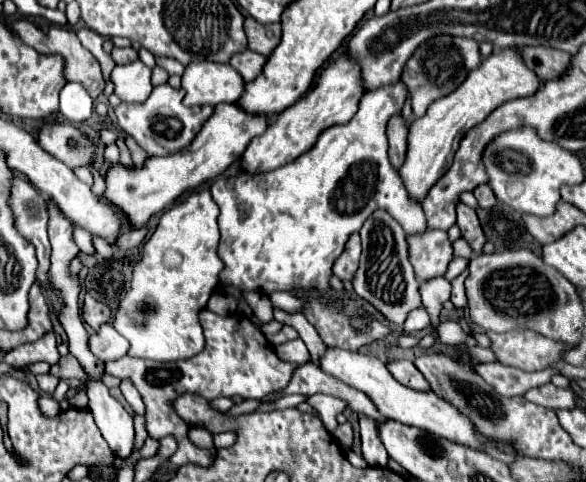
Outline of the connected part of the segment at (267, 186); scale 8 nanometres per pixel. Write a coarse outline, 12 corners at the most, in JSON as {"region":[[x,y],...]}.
{"region":[[403,81],[293,163],[217,177],[219,279],[329,291],[371,211],[427,229],[387,157]]}

